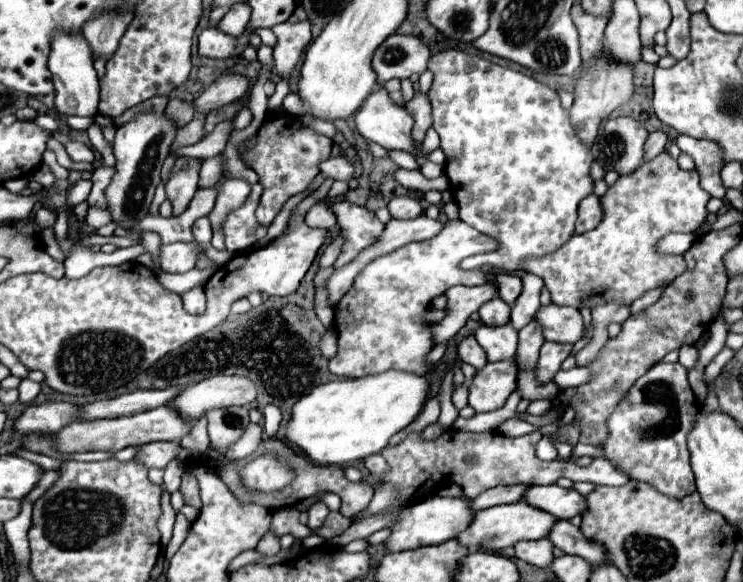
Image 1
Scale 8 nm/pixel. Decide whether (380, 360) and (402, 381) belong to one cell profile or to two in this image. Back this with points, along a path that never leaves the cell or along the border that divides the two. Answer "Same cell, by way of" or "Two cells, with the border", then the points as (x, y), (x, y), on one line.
Two cells, with the border (337, 378), (362, 378), (366, 375), (380, 374), (383, 372), (388, 372), (389, 370), (410, 372), (411, 374), (416, 374), (417, 376), (428, 376)

